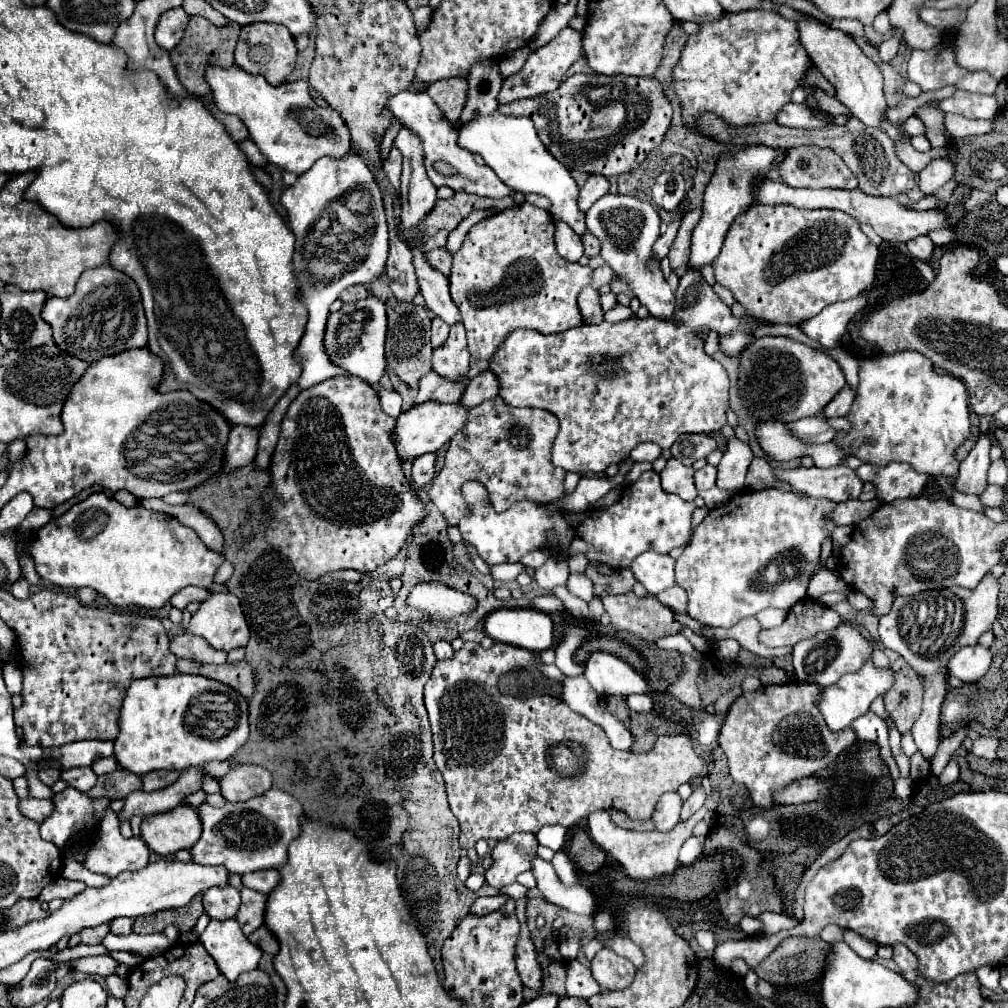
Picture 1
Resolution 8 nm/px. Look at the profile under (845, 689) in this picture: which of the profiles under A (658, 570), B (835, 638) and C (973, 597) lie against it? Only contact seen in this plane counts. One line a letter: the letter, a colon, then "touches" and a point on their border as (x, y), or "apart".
A: apart
B: touches (847, 673)
C: apart

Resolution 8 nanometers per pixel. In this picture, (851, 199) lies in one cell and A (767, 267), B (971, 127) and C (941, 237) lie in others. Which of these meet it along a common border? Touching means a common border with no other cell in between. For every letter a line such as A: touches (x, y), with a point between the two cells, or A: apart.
A: touches (811, 208)
B: apart
C: touches (937, 228)

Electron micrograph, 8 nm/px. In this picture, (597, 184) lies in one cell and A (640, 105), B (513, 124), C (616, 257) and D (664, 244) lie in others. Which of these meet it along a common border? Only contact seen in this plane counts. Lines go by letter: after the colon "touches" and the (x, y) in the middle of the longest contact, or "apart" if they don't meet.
A: touches (600, 174)
B: touches (577, 203)
C: touches (596, 200)
D: apart

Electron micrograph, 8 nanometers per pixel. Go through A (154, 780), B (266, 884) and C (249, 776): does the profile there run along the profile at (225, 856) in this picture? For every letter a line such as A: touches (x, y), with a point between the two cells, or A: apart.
A: apart
B: touches (260, 870)
C: touches (249, 798)

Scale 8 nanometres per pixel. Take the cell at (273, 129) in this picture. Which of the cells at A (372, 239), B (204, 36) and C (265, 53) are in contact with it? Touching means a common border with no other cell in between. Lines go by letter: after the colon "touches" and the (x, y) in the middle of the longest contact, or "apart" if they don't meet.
A: touches (325, 156)
B: touches (205, 77)
C: touches (260, 75)

